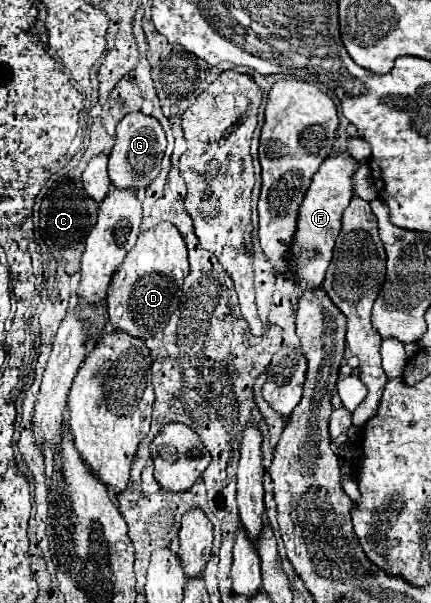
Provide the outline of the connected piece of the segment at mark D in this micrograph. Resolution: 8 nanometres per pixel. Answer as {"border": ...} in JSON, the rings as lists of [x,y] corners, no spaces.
{"border":[[[161,222],[159,226],[139,234],[137,244],[127,254],[123,268],[119,268],[111,280],[107,296],[107,312],[113,330],[127,332],[129,336],[147,340],[163,332],[179,308],[183,298],[183,280],[189,274],[187,248],[173,224]]]}

